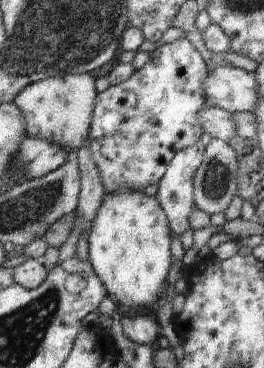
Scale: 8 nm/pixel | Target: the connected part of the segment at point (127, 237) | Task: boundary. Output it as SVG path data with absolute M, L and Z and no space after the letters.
M119 186L117 190L103 196L97 216L89 228L88 260L95 274L101 278L101 284L107 288L108 296L126 308L151 308L166 292L167 275L172 263L171 230L156 196L147 196L141 190L131 190L129 186Z

